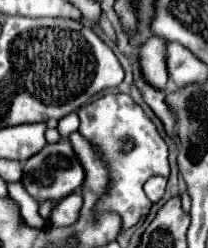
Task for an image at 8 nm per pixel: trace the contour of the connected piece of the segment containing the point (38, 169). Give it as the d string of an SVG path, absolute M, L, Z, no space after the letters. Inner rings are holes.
M57 142L57 144L47 144L41 152L37 152L35 156L31 156L25 164L23 164L23 178L21 184L27 190L29 196L33 196L37 202L57 202L59 198L65 198L67 194L75 192L77 188L81 188L83 182L83 170L81 164L77 162L69 142Z

